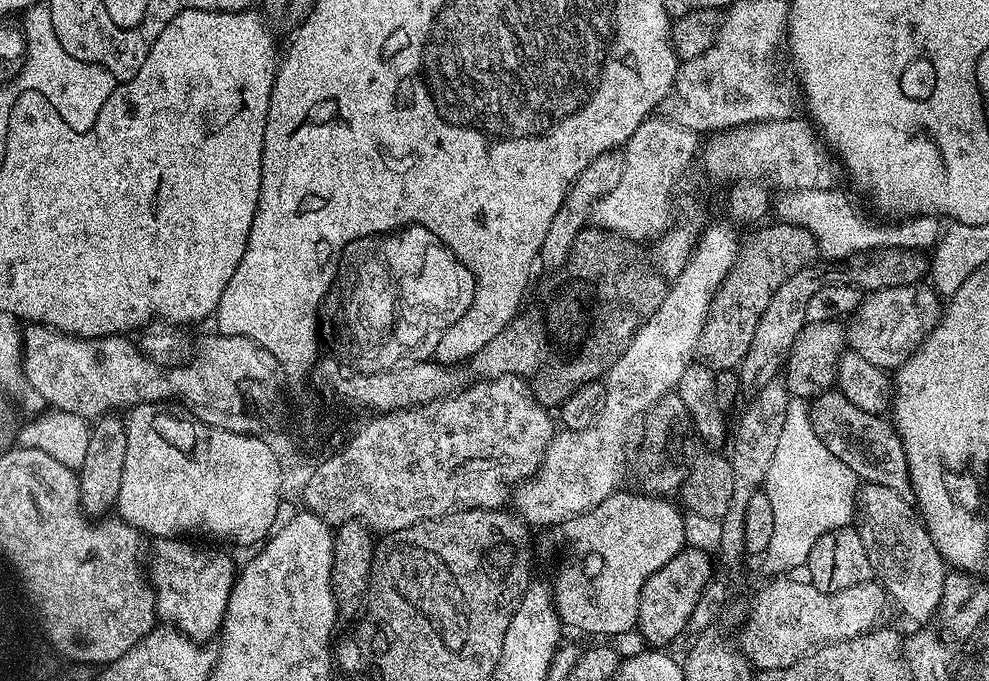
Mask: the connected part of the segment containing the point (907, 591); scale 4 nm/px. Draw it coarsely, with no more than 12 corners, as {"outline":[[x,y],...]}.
{"outline":[[865,483],[858,531],[874,576],[918,625],[946,561],[903,491]]}

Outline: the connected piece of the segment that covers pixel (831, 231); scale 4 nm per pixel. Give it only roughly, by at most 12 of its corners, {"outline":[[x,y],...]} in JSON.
{"outline":[[836,188],[784,192],[774,212],[810,230],[821,257],[928,250],[936,216],[871,220]]}

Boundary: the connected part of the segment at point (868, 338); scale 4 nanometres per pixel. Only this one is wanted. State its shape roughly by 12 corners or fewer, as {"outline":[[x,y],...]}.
{"outline":[[924,282],[877,287],[847,329],[851,351],[901,368],[939,324]]}

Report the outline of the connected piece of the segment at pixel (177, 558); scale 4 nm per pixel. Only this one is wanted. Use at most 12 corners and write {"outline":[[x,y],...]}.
{"outline":[[184,538],[150,548],[165,625],[197,642],[224,627],[238,564]]}

